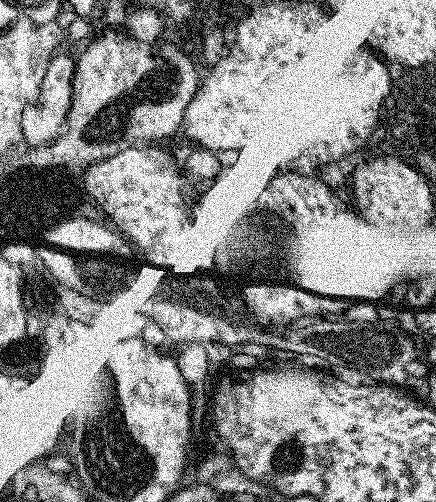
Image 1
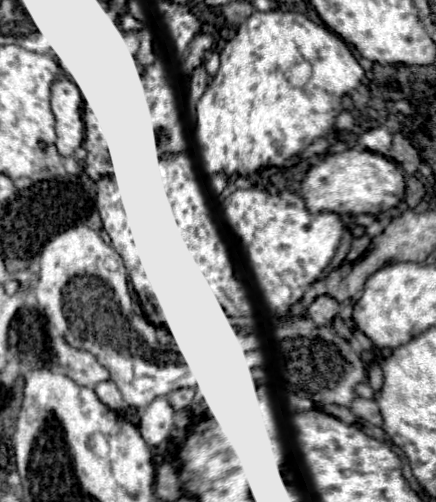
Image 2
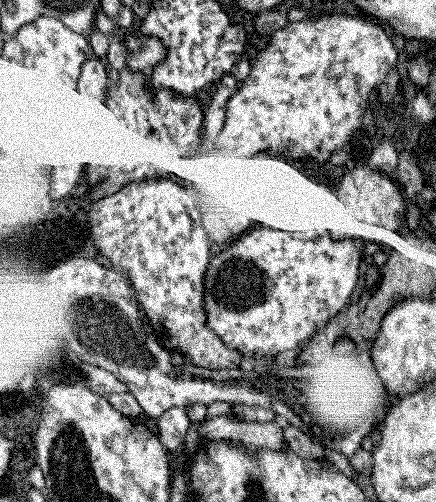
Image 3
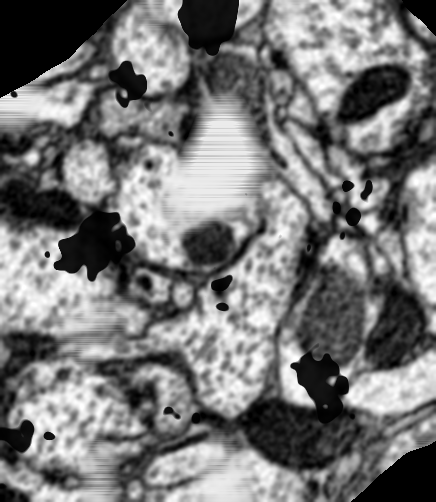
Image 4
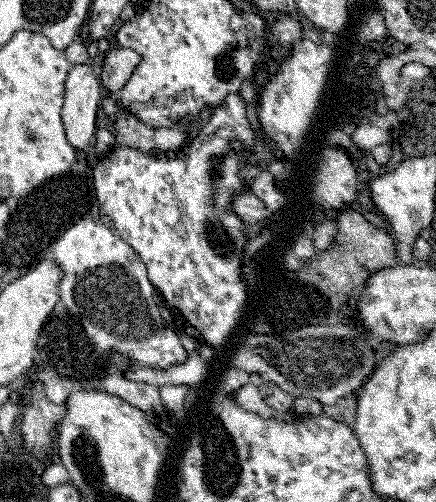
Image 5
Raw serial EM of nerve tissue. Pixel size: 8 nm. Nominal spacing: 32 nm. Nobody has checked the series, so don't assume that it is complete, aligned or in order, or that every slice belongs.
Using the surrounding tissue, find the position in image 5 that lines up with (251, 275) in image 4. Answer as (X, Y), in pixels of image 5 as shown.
(205, 270)

